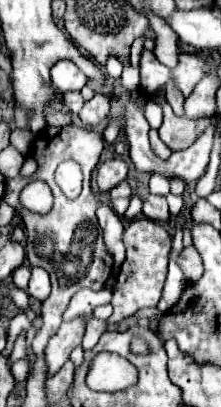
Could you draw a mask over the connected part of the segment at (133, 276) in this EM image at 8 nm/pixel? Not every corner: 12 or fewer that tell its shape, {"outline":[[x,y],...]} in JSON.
{"outline":[[152,219],[124,231],[126,261],[108,321],[88,321],[92,349],[106,323],[158,307],[172,237]]}

